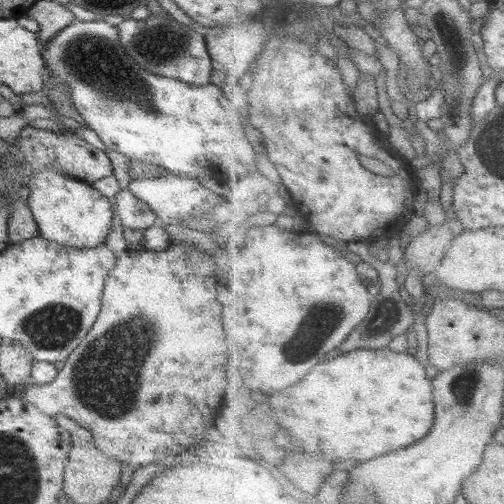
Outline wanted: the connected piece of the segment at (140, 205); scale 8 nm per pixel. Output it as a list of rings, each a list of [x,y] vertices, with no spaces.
[[[122,190],[112,200],[113,212],[123,227],[142,229],[157,225],[158,220],[155,212],[142,200],[136,198],[130,190]]]

